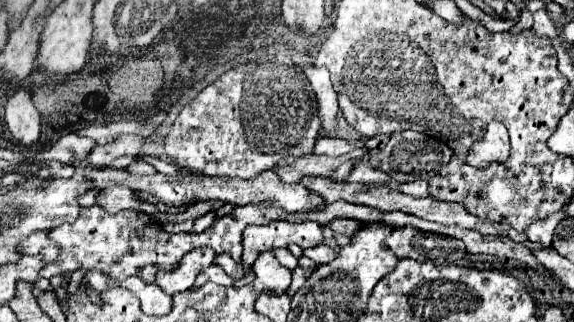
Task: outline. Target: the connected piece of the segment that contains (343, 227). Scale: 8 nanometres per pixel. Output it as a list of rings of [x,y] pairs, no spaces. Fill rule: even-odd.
[[[339,218],[331,222],[331,228],[333,228],[333,230],[339,230],[339,234],[345,234],[345,236],[355,234],[361,226],[365,226],[365,222],[351,220],[351,218]]]

